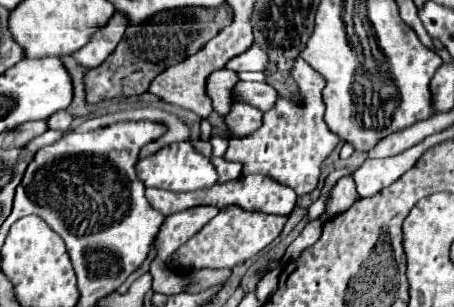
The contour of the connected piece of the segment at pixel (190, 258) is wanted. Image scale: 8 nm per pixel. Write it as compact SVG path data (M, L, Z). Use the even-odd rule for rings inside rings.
M228 205L226 209L220 209L220 213L210 219L190 241L186 241L172 257L170 267L180 269L200 269L200 267L234 267L240 265L254 255L258 255L264 247L268 247L282 231L284 223L288 221L286 215L268 215L262 211L246 211L238 205Z

